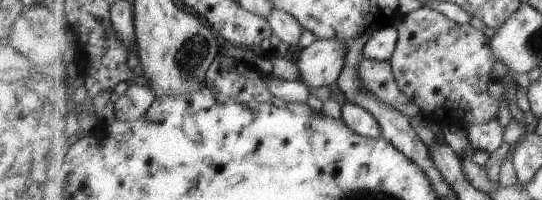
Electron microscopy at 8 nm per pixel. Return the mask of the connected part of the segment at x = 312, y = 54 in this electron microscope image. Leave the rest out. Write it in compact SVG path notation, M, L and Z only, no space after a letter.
M340 35L334 39L317 39L302 50L297 63L304 83L312 88L327 85L335 89L346 67L348 53L350 53L350 43Z

